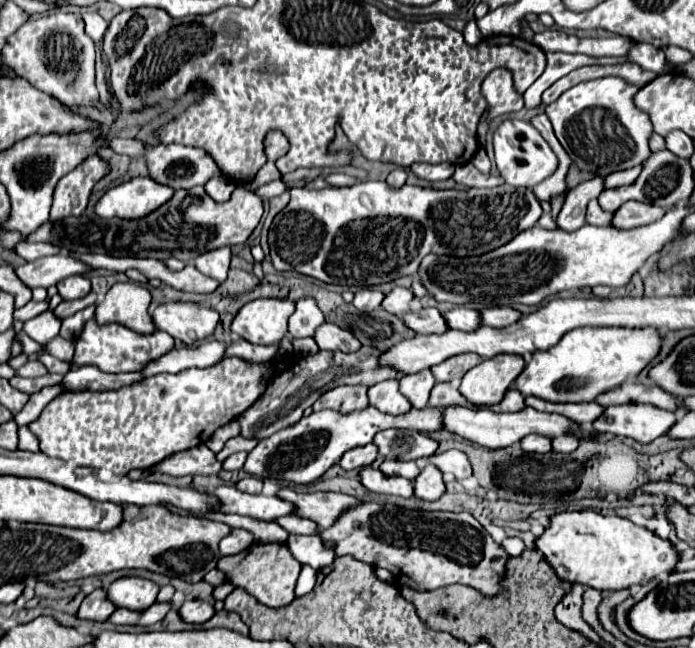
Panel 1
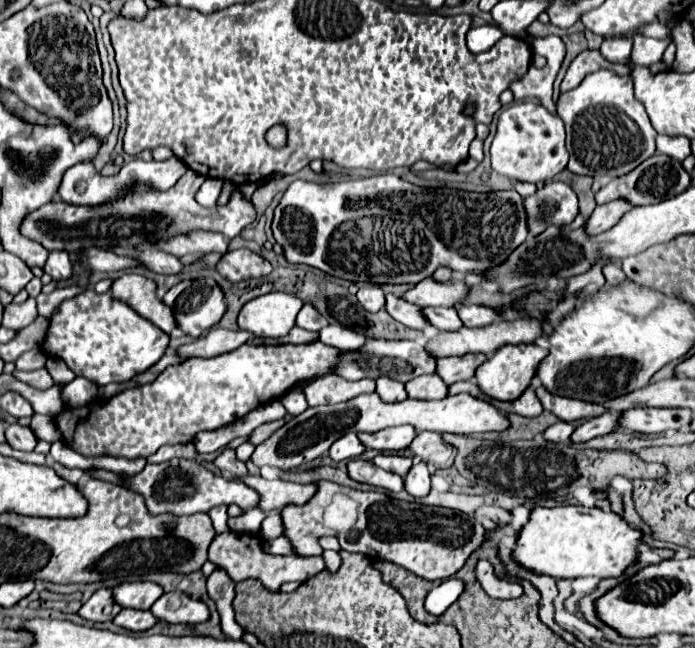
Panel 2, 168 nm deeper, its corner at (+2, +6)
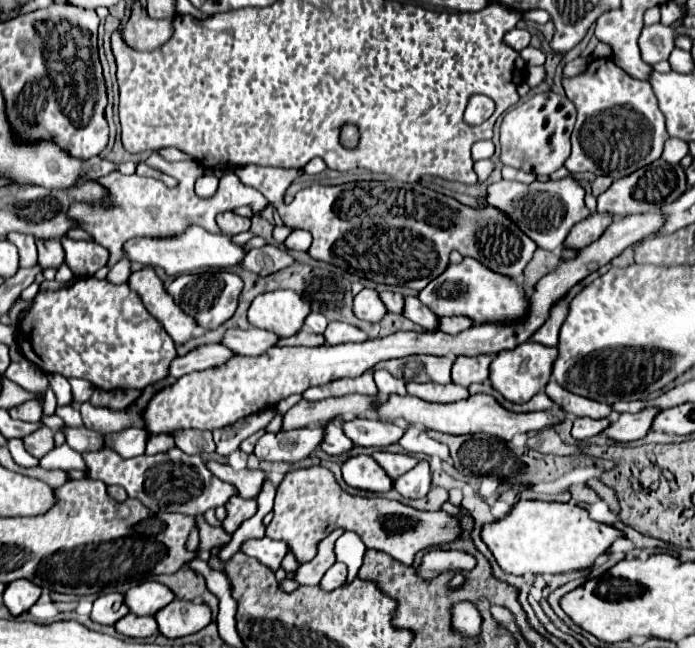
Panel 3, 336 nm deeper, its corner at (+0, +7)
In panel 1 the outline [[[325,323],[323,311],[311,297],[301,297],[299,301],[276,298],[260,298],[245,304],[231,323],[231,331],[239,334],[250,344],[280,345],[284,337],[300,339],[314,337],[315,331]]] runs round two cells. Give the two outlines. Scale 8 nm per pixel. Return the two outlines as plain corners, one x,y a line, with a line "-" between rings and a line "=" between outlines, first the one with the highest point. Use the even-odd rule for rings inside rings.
260,298
245,304
231,323
231,331
250,344
280,345
288,337
288,320
296,301
=
301,297
288,320
288,335
291,339
314,337
315,331
325,323
323,311
311,297

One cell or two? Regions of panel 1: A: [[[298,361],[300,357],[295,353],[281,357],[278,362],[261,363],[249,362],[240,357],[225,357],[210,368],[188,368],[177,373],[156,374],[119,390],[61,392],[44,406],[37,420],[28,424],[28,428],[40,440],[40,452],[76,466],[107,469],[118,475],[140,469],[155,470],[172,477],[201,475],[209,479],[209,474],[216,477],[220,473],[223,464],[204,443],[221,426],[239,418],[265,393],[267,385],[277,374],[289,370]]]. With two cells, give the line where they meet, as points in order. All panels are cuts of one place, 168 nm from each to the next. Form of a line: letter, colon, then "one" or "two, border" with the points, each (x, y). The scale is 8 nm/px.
A: two, border (203, 443), (165, 457), (153, 469)

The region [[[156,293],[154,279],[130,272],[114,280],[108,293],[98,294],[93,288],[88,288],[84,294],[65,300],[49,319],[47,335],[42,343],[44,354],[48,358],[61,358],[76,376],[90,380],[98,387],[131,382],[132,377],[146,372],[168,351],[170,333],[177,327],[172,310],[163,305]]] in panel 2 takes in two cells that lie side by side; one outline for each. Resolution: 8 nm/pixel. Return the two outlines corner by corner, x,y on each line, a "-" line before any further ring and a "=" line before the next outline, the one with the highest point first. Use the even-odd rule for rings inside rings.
124,273
112,282
109,293
112,300
127,304
139,316
149,320
166,334
177,327
172,310
164,306
162,299
157,297
154,279
138,273
=
88,288
84,294
61,303
57,313
49,319
49,323
47,335
42,343
44,354
47,354
48,358
61,358
76,376
90,380
98,387
110,383
131,382
132,377
146,372
169,349
170,334
156,328
127,304
112,300
109,292
98,294
93,288

